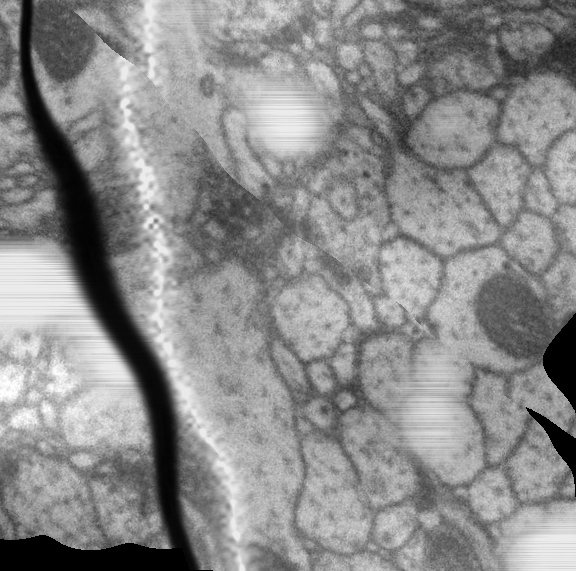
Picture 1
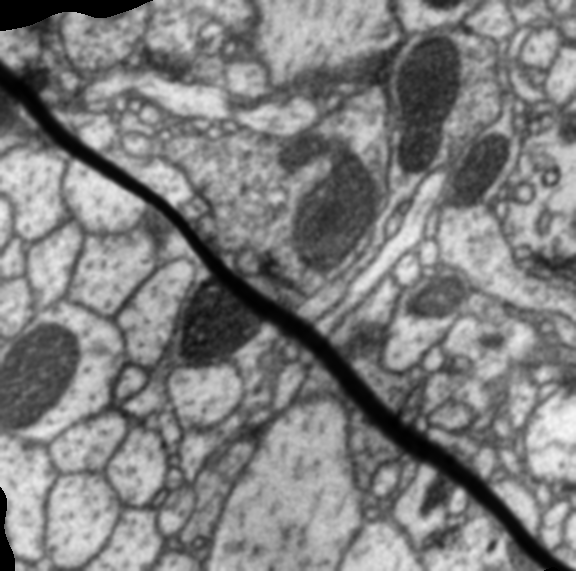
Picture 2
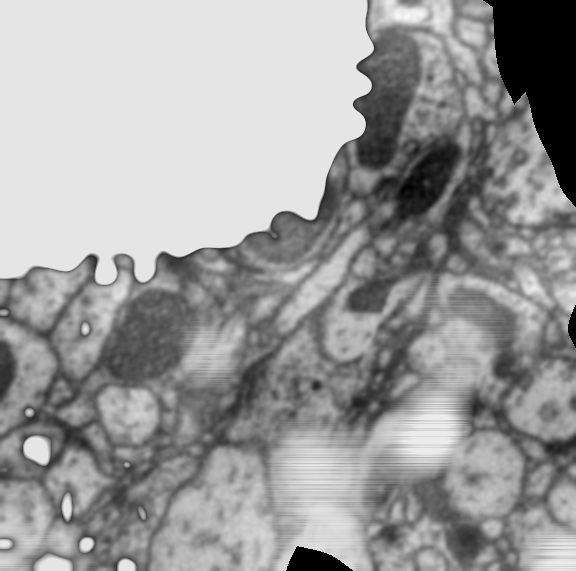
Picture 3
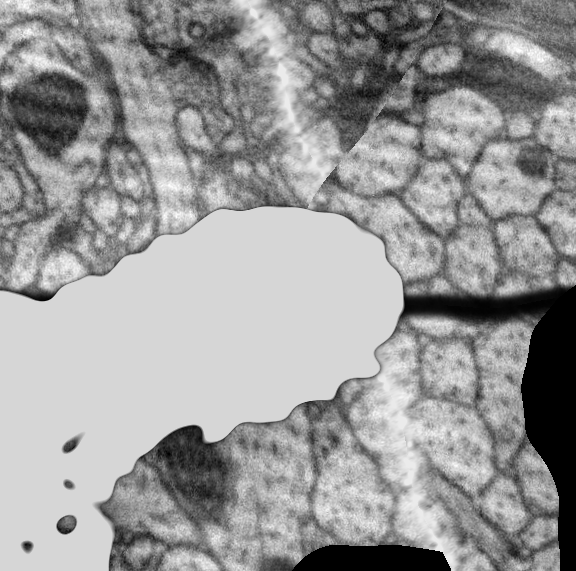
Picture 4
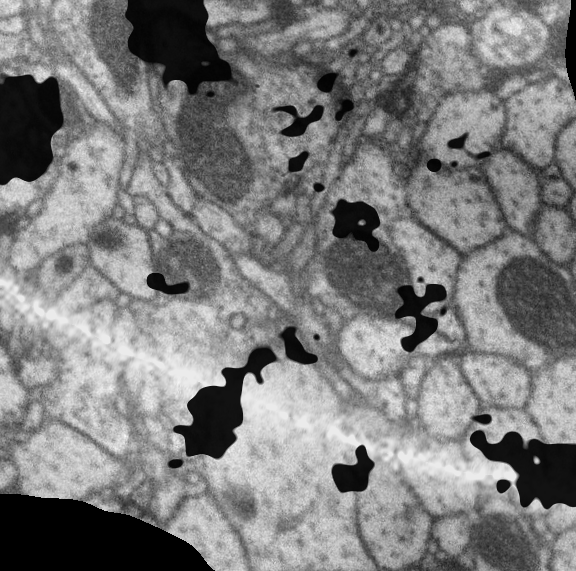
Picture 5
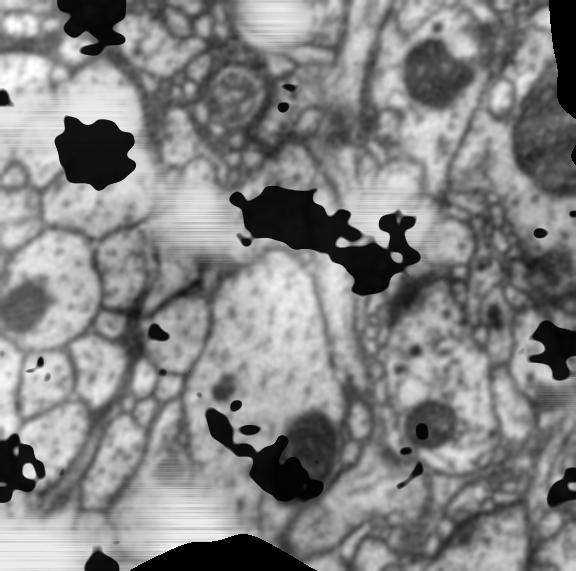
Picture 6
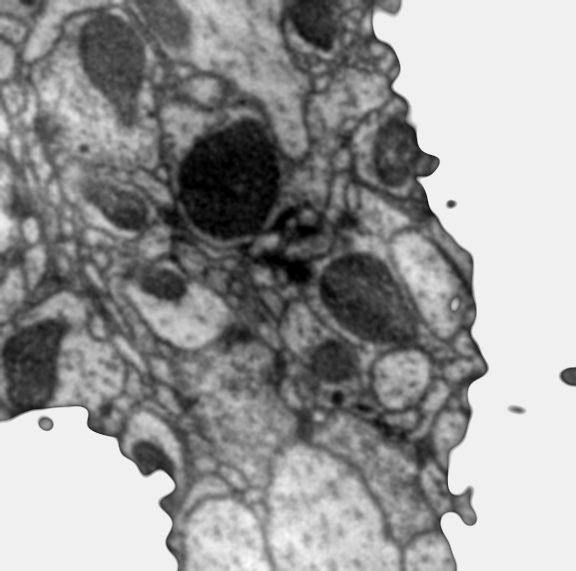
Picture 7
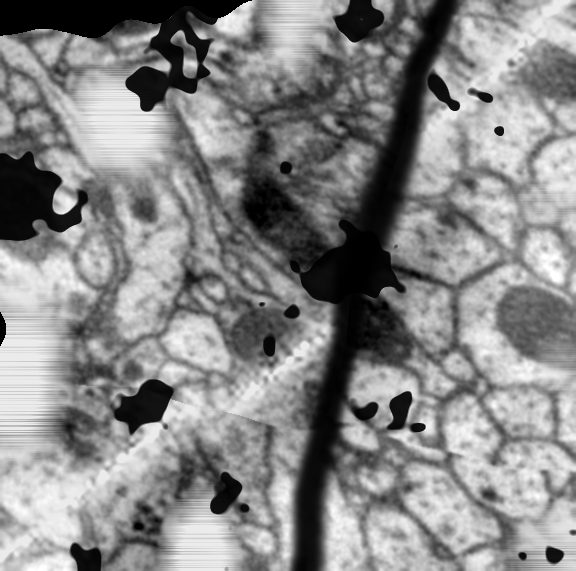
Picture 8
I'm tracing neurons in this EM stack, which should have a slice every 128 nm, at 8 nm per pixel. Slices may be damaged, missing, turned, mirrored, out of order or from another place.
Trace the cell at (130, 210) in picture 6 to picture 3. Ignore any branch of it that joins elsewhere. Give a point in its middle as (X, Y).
(45, 284)

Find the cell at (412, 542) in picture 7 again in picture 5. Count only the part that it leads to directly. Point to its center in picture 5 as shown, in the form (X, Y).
(396, 534)

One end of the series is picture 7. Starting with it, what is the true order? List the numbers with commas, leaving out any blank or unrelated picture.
7, 3, 2, 5, 8, 1, 4, 6

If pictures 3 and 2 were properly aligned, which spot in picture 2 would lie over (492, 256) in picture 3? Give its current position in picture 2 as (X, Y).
(519, 289)

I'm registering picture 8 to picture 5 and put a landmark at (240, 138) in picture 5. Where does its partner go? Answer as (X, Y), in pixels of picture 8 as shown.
(313, 208)

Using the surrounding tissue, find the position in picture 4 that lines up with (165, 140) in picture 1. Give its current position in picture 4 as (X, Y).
(163, 169)

